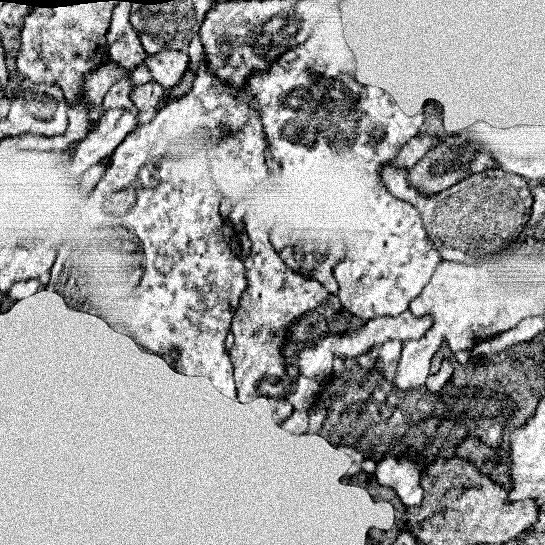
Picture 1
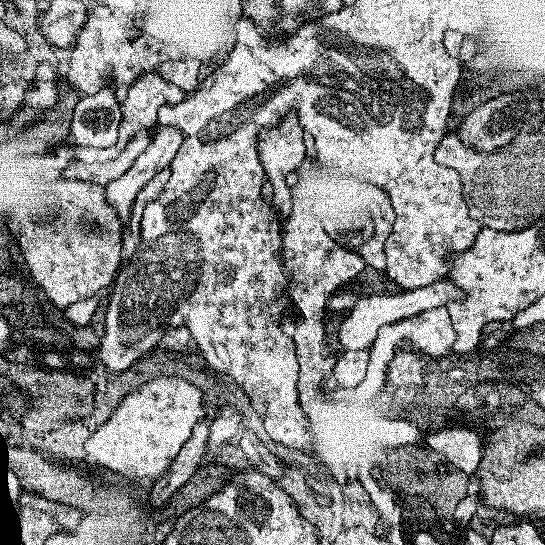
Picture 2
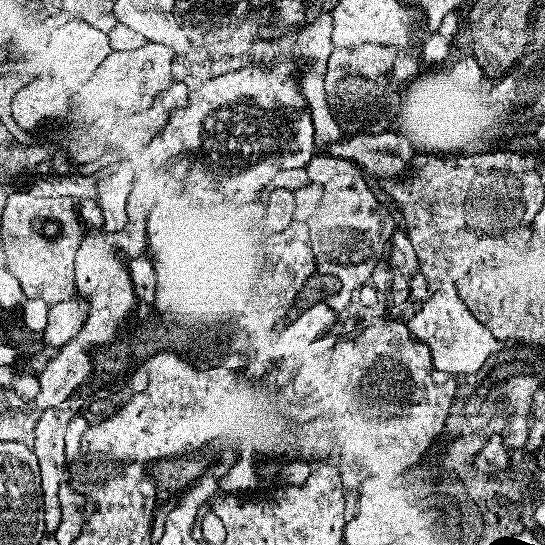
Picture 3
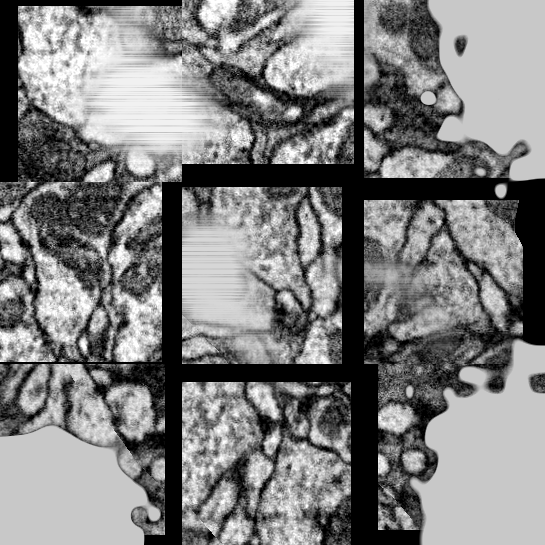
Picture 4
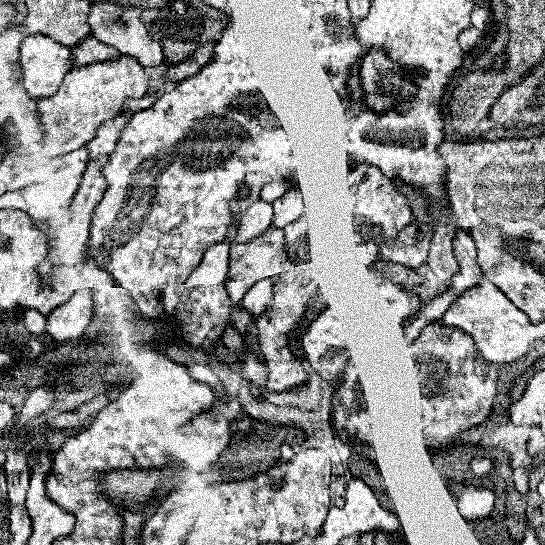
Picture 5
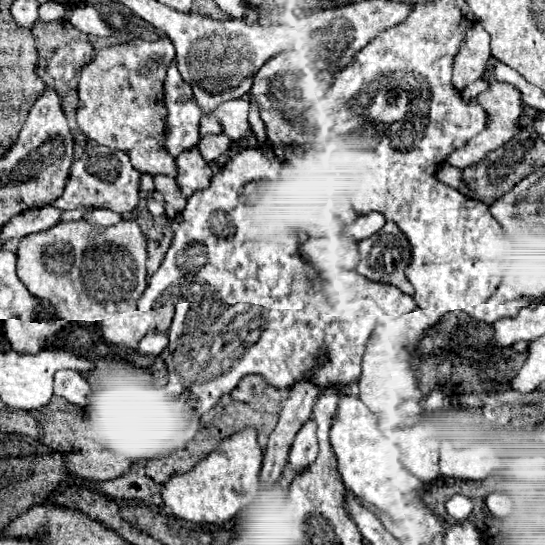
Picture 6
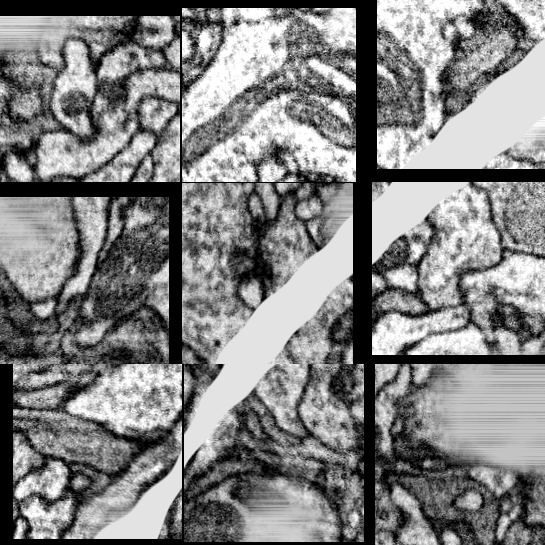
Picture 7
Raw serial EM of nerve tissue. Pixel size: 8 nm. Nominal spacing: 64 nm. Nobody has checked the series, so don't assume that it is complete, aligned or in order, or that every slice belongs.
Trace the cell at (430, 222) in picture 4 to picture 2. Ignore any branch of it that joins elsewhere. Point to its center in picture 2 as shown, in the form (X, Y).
(452, 41)

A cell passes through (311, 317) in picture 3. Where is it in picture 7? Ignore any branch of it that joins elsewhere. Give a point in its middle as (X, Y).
(389, 334)

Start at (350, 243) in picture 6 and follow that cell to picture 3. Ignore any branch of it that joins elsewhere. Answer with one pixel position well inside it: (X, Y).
(306, 200)

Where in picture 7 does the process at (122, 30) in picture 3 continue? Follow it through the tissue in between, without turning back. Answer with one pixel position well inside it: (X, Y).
(129, 56)

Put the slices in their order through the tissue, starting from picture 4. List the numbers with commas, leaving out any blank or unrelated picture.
4, 6, 1, 2, 7, 5, 3

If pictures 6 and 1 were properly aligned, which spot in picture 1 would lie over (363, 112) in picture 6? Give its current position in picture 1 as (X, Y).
(306, 103)

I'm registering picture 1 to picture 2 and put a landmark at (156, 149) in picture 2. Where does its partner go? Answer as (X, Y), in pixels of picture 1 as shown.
(100, 137)

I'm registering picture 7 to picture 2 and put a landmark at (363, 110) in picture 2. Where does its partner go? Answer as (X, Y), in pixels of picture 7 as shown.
(343, 115)

